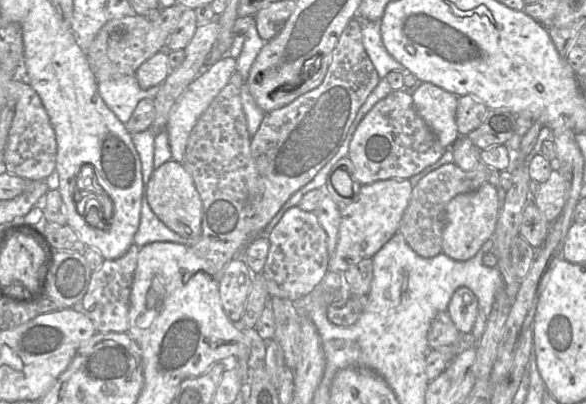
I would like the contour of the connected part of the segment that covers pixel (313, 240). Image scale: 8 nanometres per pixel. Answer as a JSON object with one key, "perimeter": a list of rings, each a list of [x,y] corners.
{"perimeter":[[[293,206],[266,235],[270,246],[261,274],[266,281],[269,296],[293,302],[308,295],[329,271],[327,234],[315,212],[307,212],[299,206]]]}

